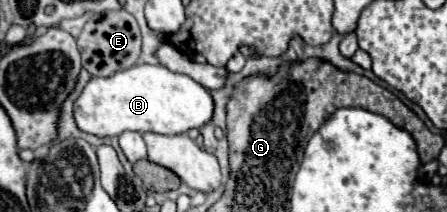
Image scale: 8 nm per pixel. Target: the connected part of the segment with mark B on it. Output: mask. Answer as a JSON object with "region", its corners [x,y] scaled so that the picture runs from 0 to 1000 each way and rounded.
{"region":[[[300,307],[277,335],[260,335],[246,363],[201,363],[183,448],[166,476],[166,571],[183,627],[215,637],[215,646],[264,646],[277,618],[309,618],[309,627],[362,627],[362,637],[398,637],[430,599],[447,608],[474,552],[474,458],[465,448],[461,410],[425,373],[421,354],[385,344],[362,307]]]}

